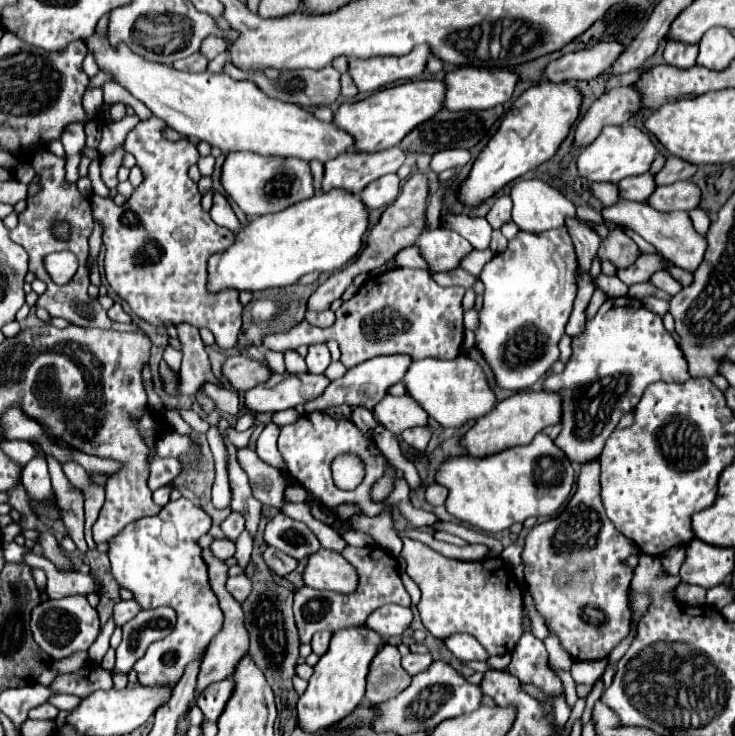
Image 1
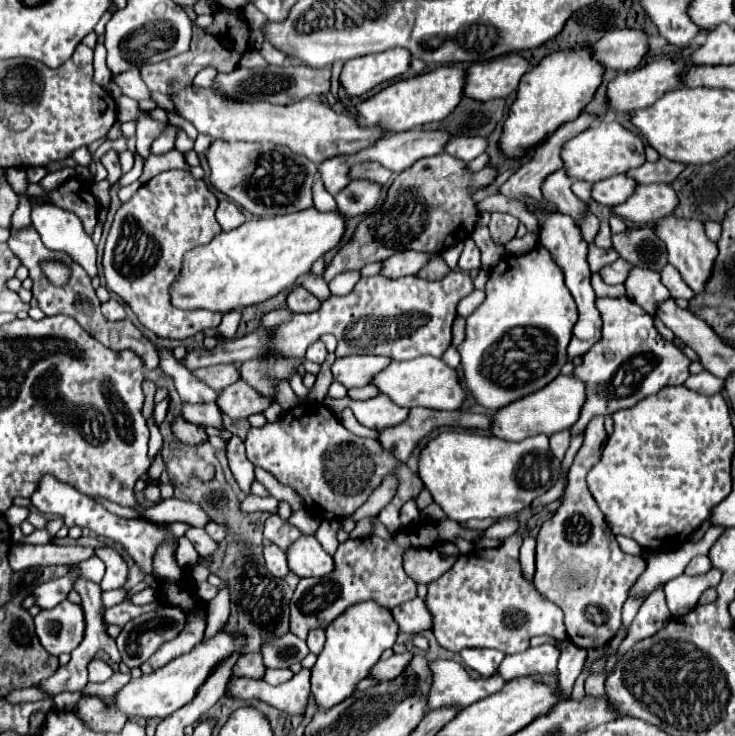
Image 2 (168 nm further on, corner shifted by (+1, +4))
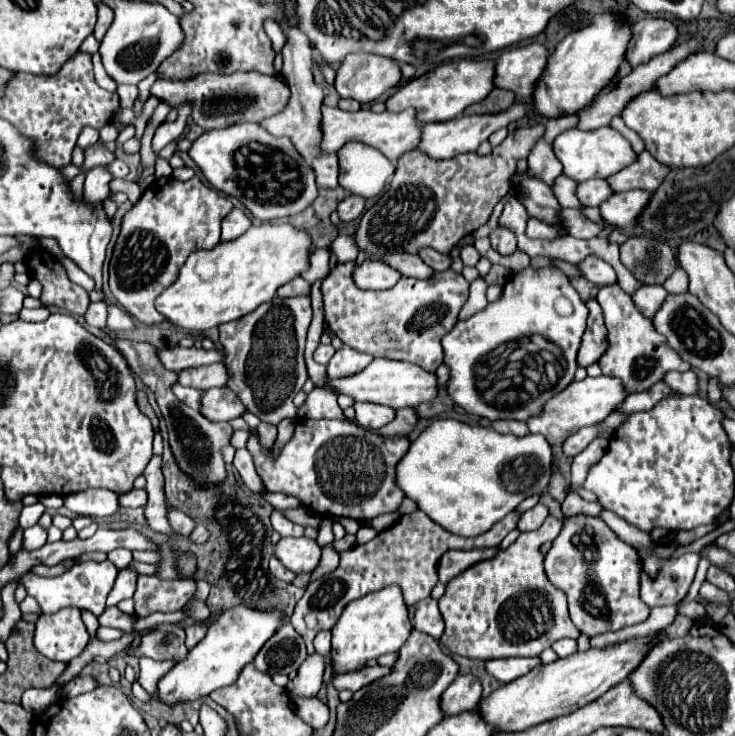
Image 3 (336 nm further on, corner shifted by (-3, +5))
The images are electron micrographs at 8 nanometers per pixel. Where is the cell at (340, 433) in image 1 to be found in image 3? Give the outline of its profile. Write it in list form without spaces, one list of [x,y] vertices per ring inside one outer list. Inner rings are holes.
[[[300,419],[294,437],[274,461],[272,451],[260,447],[254,431],[248,441],[248,451],[254,455],[256,473],[266,491],[288,493],[318,515],[344,515],[352,519],[370,519],[398,509],[404,493],[394,485],[396,463],[406,455],[408,447],[408,437],[382,437],[340,419]]]

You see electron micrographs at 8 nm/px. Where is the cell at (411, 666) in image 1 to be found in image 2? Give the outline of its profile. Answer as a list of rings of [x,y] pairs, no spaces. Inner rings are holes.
[[[404,652],[404,654],[394,654],[388,660],[380,660],[372,668],[370,676],[378,678],[378,680],[392,680],[398,674],[402,674],[402,670],[410,664],[410,658],[412,658],[412,652]]]

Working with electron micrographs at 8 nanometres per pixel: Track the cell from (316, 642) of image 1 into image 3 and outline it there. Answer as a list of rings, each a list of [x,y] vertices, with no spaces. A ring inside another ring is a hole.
[[[320,631],[314,637],[314,649],[316,649],[316,653],[320,653],[320,655],[326,657],[330,653],[330,639],[332,639],[330,631]]]

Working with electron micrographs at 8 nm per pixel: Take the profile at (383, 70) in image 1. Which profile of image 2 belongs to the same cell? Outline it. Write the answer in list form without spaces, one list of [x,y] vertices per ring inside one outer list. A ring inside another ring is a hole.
[[[392,48],[382,54],[370,54],[354,58],[344,64],[340,82],[350,96],[362,96],[374,86],[402,76],[412,62],[412,54],[406,48]]]

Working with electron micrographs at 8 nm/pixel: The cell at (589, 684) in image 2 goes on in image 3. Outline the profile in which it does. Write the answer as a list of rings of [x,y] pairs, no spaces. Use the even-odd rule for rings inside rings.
[[[676,617],[676,621],[672,625],[668,625],[664,629],[664,633],[668,637],[680,637],[680,635],[688,635],[690,629],[694,625],[694,619],[688,619],[688,617]]]

